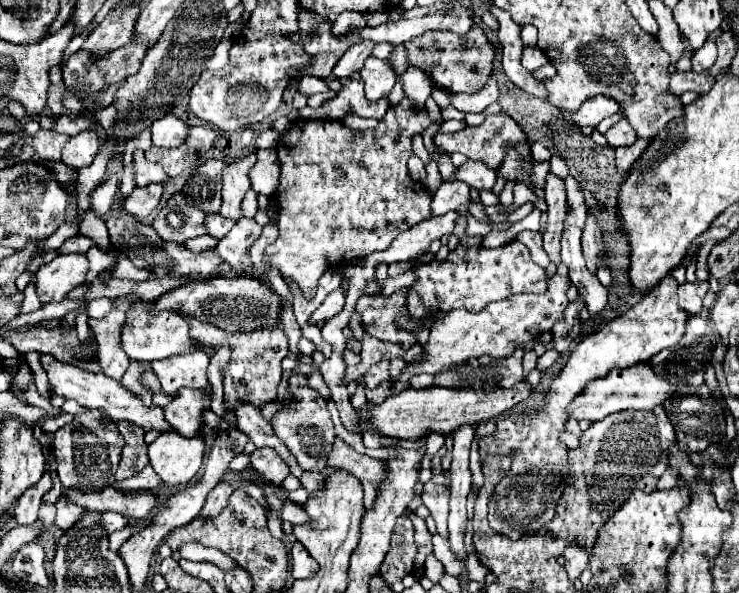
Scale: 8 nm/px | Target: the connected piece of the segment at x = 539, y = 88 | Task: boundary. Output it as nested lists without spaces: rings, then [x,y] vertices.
[[[490,3],[490,13],[498,19],[502,33],[498,33],[498,41],[502,45],[502,67],[504,73],[508,75],[508,79],[520,87],[522,91],[534,95],[534,97],[546,97],[546,89],[540,81],[534,79],[534,75],[530,71],[526,71],[520,63],[522,59],[522,41],[520,41],[520,27],[510,19],[510,15],[496,7],[494,3]]]

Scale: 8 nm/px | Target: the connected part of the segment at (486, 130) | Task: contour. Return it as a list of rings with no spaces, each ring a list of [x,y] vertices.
[[[504,113],[490,115],[490,117],[484,119],[482,125],[478,125],[478,127],[464,127],[458,133],[436,133],[432,141],[434,141],[436,147],[440,147],[442,151],[446,151],[448,155],[460,151],[460,153],[464,153],[470,159],[484,161],[492,169],[498,169],[500,167],[500,163],[504,159],[504,153],[506,153],[506,147],[508,145],[514,145],[514,143],[522,143],[522,153],[530,157],[528,143],[526,143],[526,133],[518,127],[518,123],[510,115],[504,115]]]

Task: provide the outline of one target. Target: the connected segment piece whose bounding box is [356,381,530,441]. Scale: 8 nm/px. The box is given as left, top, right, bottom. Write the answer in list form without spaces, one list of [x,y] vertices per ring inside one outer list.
[[[522,381],[520,385],[514,385],[510,389],[494,387],[490,397],[478,397],[474,391],[456,391],[456,389],[446,389],[446,387],[432,387],[432,389],[422,389],[422,391],[404,389],[402,393],[388,397],[380,405],[368,403],[366,409],[356,411],[356,417],[358,417],[362,431],[420,441],[430,433],[440,433],[440,435],[454,433],[454,429],[458,429],[464,423],[476,425],[480,421],[490,421],[490,419],[502,415],[504,411],[512,409],[512,405],[524,401],[528,397],[528,393],[530,393],[530,385],[526,381]]]

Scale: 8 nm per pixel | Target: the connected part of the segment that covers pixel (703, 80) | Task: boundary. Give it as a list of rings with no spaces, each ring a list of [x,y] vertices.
[[[708,71],[704,73],[672,73],[670,89],[674,95],[680,95],[684,91],[696,91],[696,93],[708,93],[708,89],[714,85],[714,81],[708,81]]]

